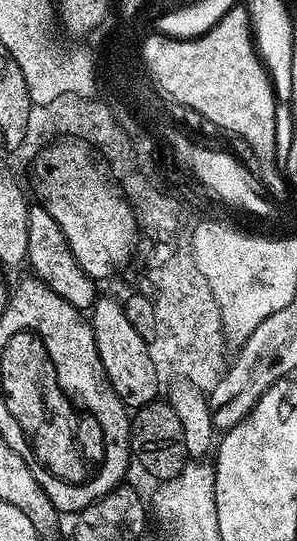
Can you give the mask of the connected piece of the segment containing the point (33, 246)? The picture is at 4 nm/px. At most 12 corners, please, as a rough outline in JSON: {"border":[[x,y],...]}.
{"border":[[47,206],[28,208],[31,274],[82,313],[97,280]]}

